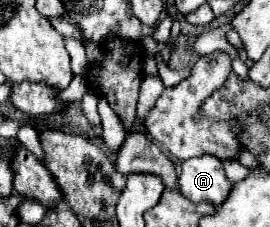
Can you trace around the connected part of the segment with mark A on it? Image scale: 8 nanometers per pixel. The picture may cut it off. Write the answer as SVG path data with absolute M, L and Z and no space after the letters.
M210 154L182 162L178 184L180 192L196 204L210 202L220 206L232 190L232 182L224 172L222 162Z

